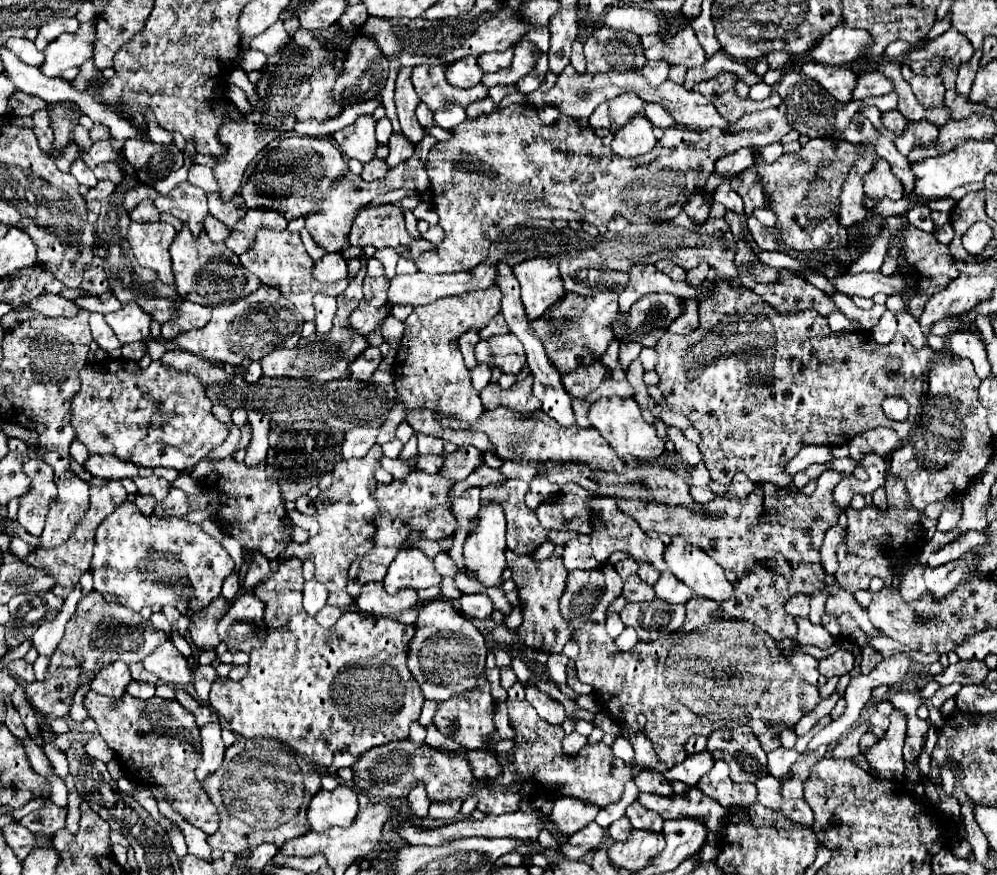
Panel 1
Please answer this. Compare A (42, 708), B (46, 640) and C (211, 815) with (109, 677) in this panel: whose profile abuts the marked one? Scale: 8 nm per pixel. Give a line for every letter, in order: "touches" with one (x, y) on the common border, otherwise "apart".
A: touches (107, 664)
B: apart
C: touches (108, 696)

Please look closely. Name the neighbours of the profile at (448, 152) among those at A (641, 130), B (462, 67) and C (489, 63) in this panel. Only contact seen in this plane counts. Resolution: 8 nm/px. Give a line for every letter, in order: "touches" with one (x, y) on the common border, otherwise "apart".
A: touches (625, 156)
B: apart
C: apart

